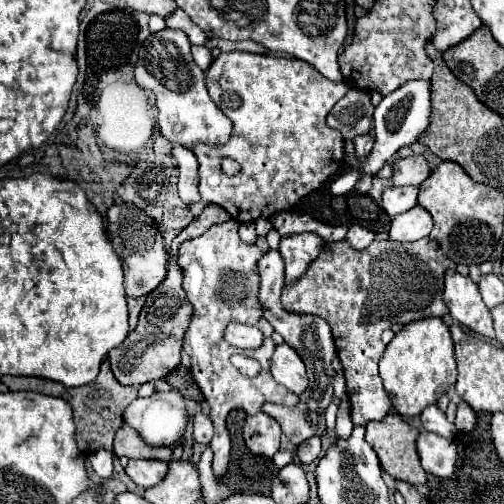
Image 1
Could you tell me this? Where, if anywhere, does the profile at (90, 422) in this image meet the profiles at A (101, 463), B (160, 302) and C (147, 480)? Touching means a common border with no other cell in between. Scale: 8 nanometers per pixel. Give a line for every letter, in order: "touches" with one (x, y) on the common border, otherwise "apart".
A: touches (98, 447)
B: touches (116, 378)
C: apart

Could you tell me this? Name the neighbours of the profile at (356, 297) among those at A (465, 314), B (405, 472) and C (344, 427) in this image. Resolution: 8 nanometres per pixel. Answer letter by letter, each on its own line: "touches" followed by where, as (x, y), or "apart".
A: touches (443, 289)
B: touches (376, 420)
C: touches (349, 410)

